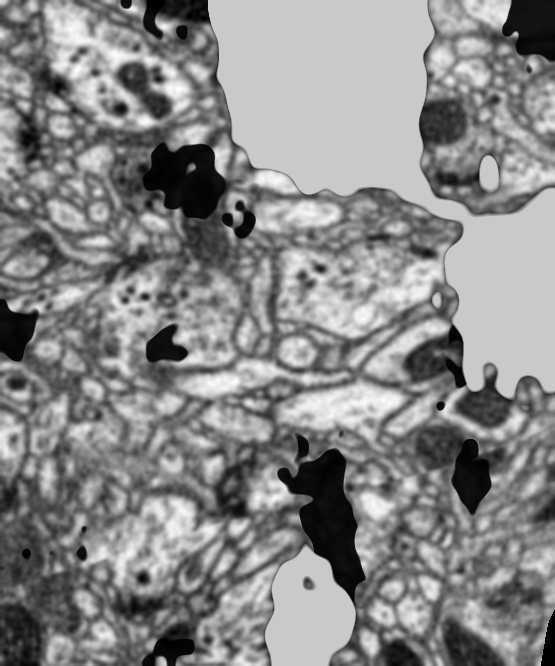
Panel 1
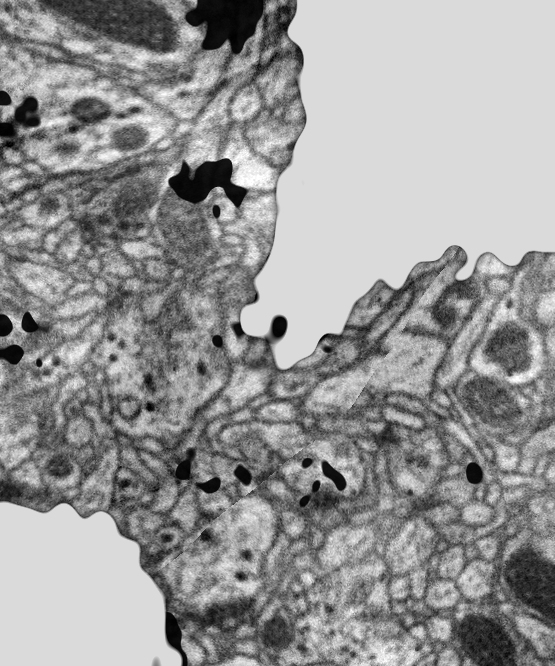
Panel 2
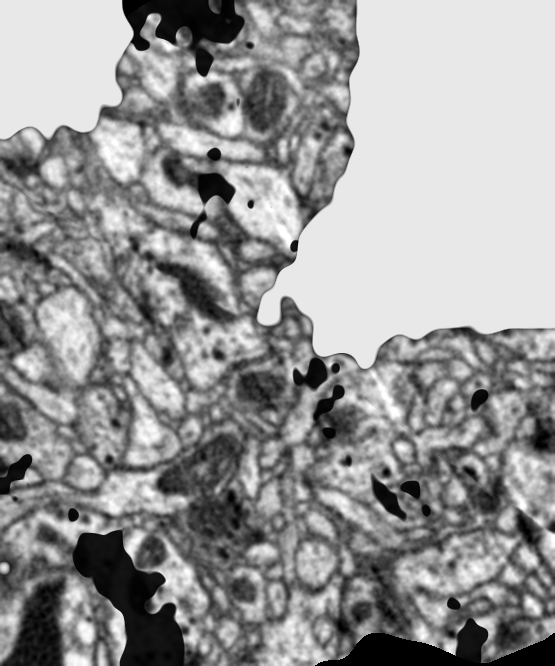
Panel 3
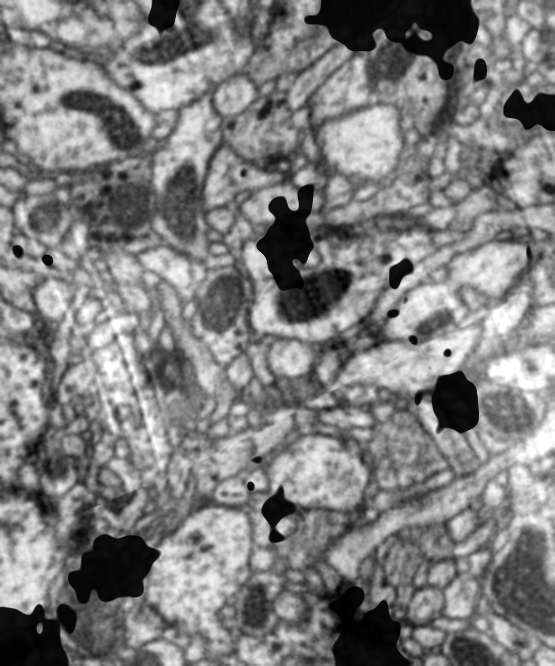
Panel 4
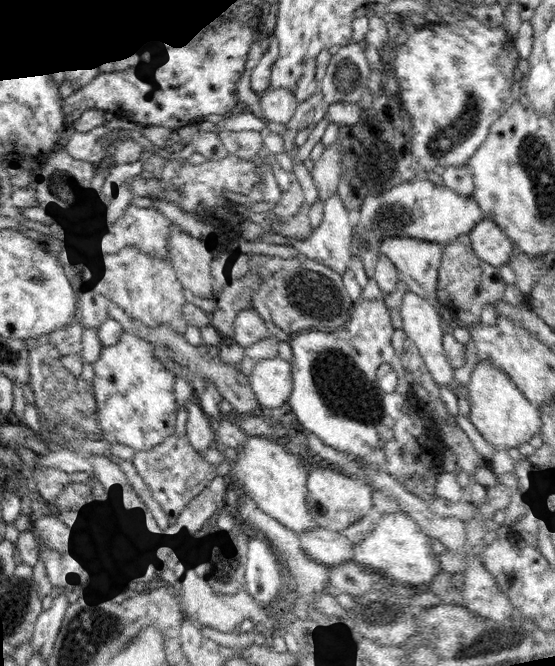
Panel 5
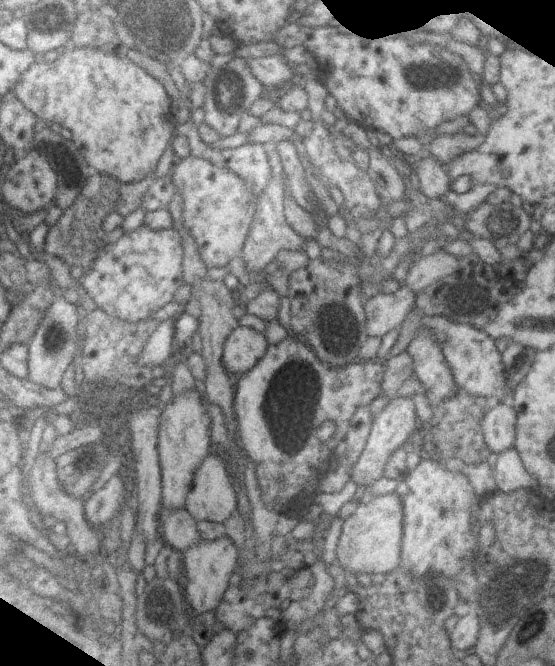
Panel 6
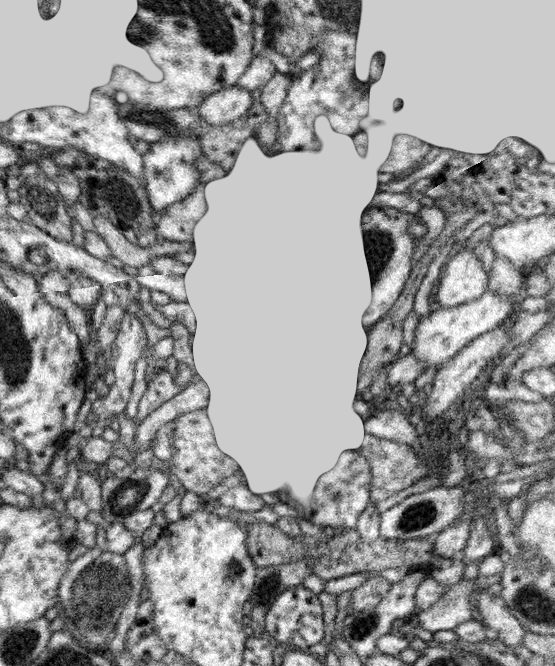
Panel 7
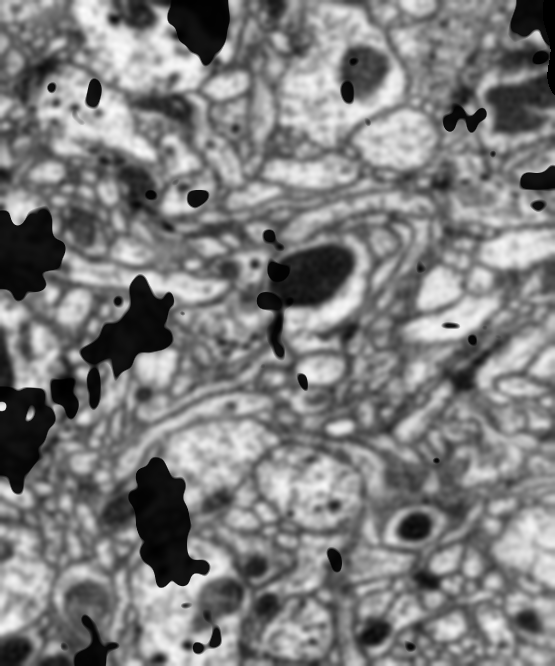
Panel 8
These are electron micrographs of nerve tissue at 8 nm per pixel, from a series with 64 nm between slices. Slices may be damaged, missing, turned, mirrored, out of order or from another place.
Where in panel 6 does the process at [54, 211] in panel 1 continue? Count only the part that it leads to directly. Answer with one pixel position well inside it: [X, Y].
[434, 183]

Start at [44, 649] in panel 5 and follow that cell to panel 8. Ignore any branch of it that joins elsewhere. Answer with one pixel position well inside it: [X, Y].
[494, 623]

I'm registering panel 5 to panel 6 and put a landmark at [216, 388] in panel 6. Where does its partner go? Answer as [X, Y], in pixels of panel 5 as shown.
[276, 429]

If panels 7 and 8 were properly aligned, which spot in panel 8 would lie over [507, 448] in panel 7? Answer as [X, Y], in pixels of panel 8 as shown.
[499, 463]

